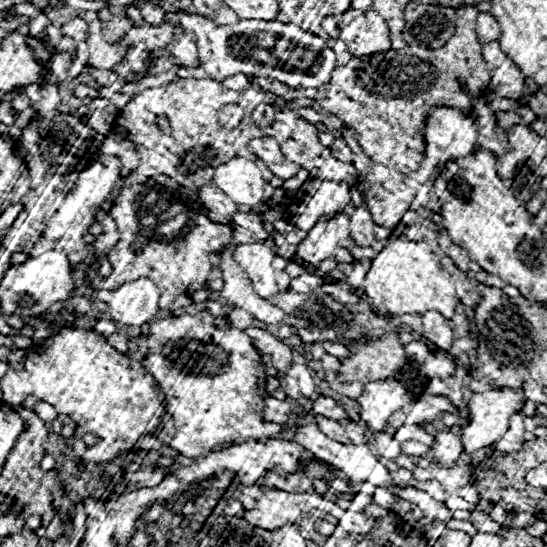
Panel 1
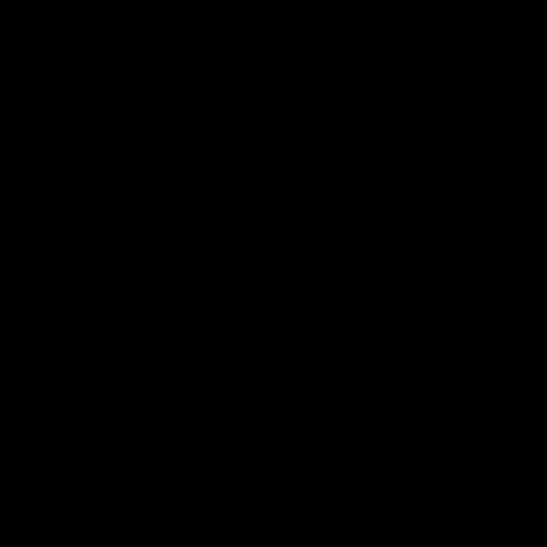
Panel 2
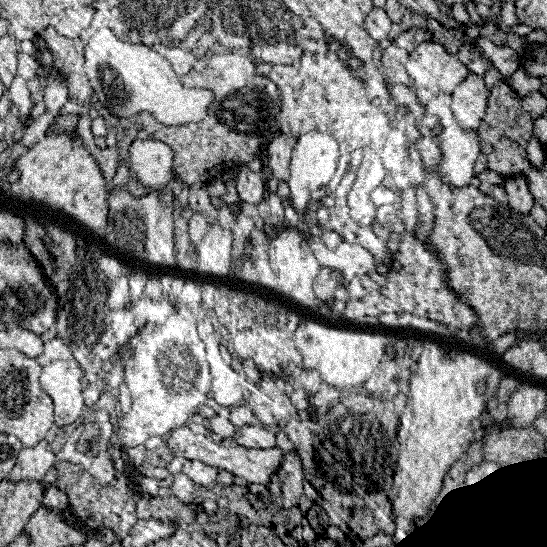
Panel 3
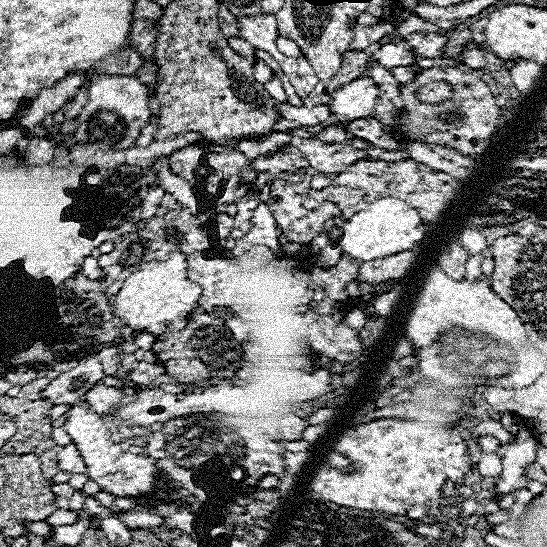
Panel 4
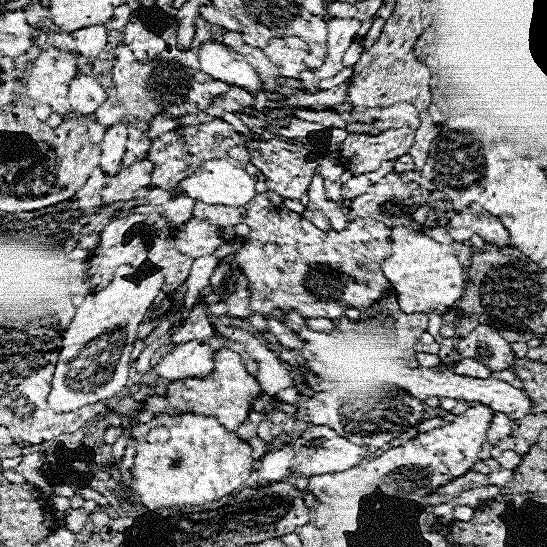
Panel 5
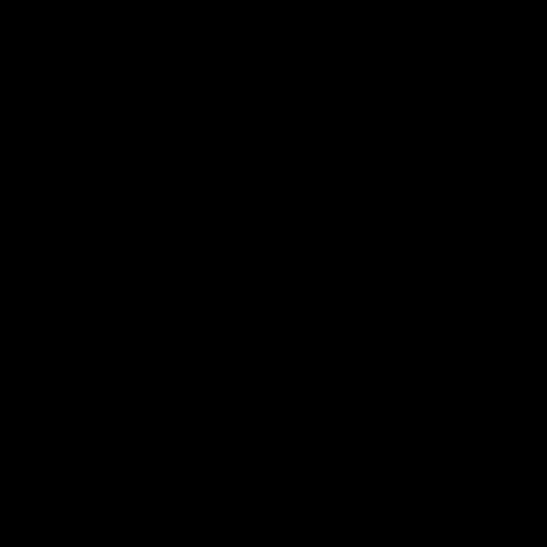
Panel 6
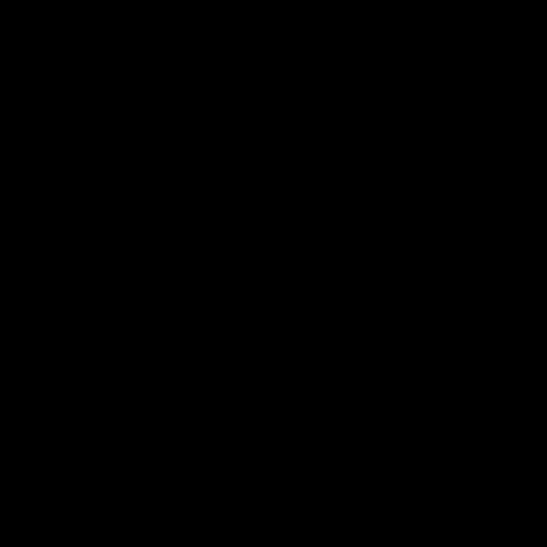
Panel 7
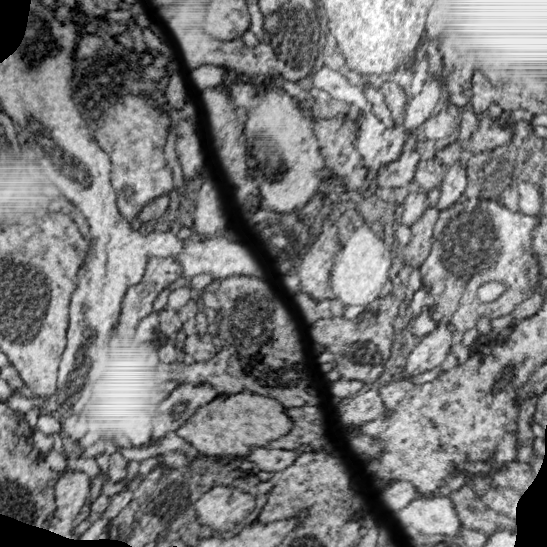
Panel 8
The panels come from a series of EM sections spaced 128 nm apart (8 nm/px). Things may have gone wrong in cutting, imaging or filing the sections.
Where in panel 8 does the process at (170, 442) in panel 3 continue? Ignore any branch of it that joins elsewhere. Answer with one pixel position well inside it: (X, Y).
(24, 303)

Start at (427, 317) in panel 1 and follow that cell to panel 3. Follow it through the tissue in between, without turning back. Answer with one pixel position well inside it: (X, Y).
(310, 383)

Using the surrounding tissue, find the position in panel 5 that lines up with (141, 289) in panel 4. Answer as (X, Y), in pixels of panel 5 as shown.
(431, 257)

